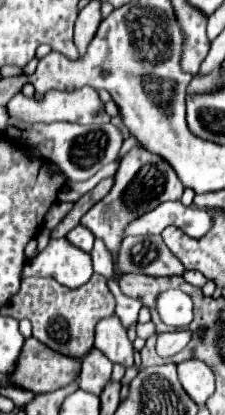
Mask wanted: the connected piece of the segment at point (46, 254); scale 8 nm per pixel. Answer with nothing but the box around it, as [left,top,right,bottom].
[23,237,93,289]

